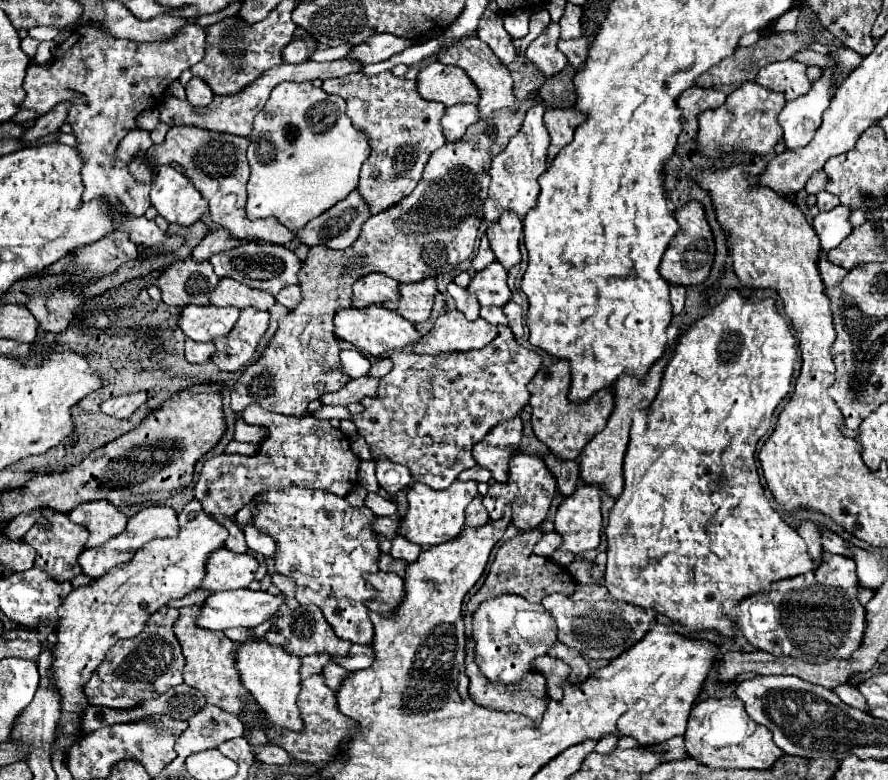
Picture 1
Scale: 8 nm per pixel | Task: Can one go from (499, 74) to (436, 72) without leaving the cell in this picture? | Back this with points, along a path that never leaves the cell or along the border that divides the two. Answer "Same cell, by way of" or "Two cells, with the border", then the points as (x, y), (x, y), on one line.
Two cells, with the border (434, 58), (444, 64), (456, 65), (469, 75), (471, 81), (477, 86), (480, 95), (478, 104), (476, 104)

